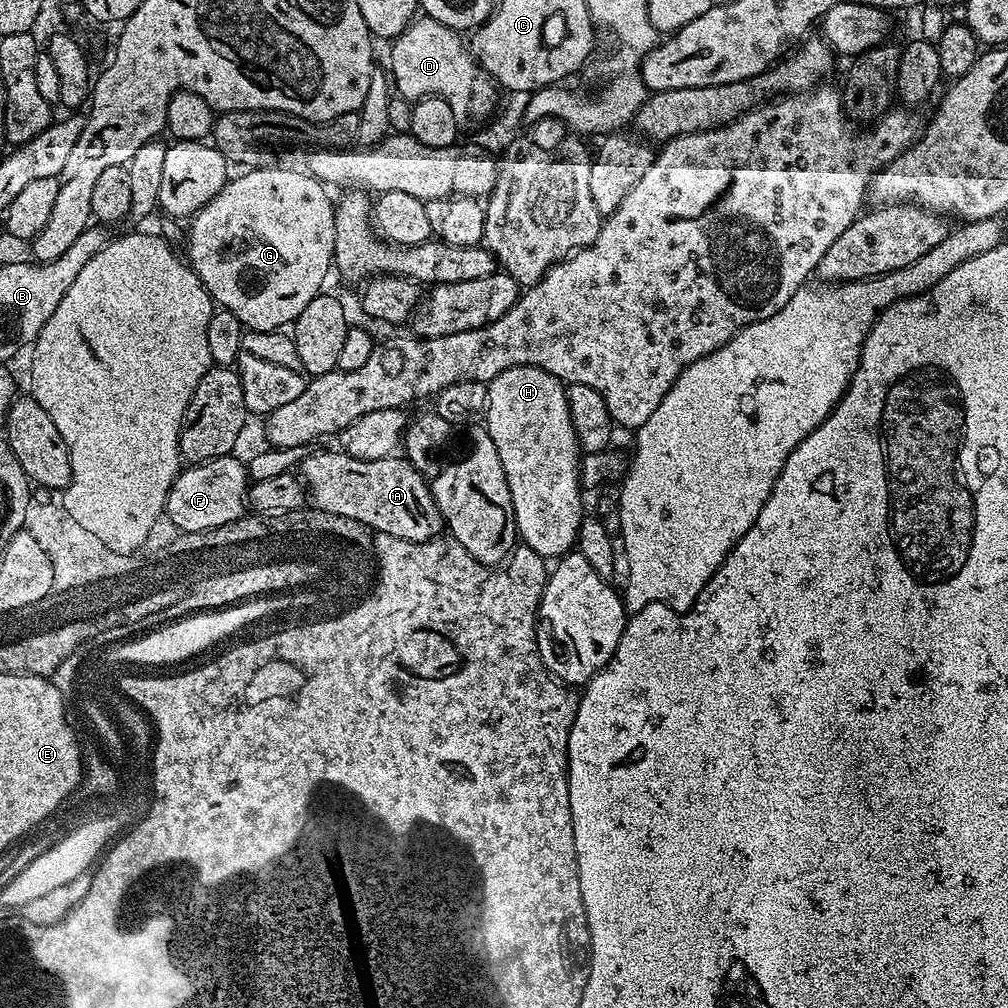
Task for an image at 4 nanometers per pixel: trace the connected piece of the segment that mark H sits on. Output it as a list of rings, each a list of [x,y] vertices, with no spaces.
[[[529,364],[502,370],[487,385],[486,427],[506,470],[519,539],[545,558],[566,556],[577,547],[586,509],[580,501],[582,453],[570,422],[565,385]]]

